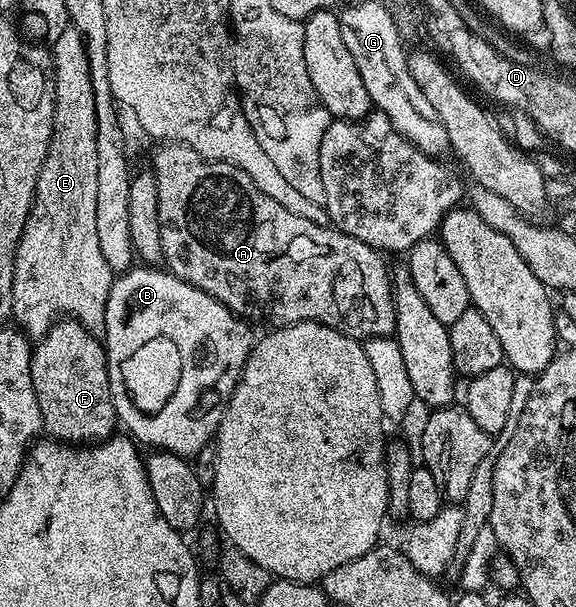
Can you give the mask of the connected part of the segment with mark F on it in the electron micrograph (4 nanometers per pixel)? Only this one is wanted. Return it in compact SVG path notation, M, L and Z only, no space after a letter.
M59 320L34 343L31 352L33 392L41 408L43 430L57 440L102 440L117 428L109 392L107 351L94 333L74 320Z

